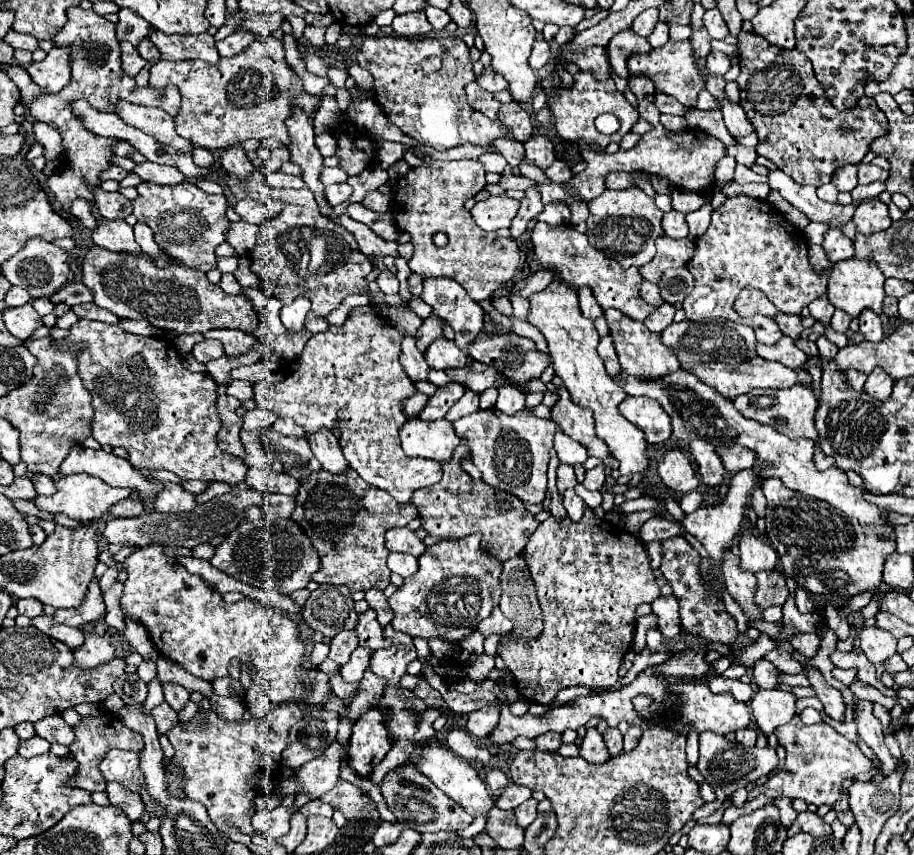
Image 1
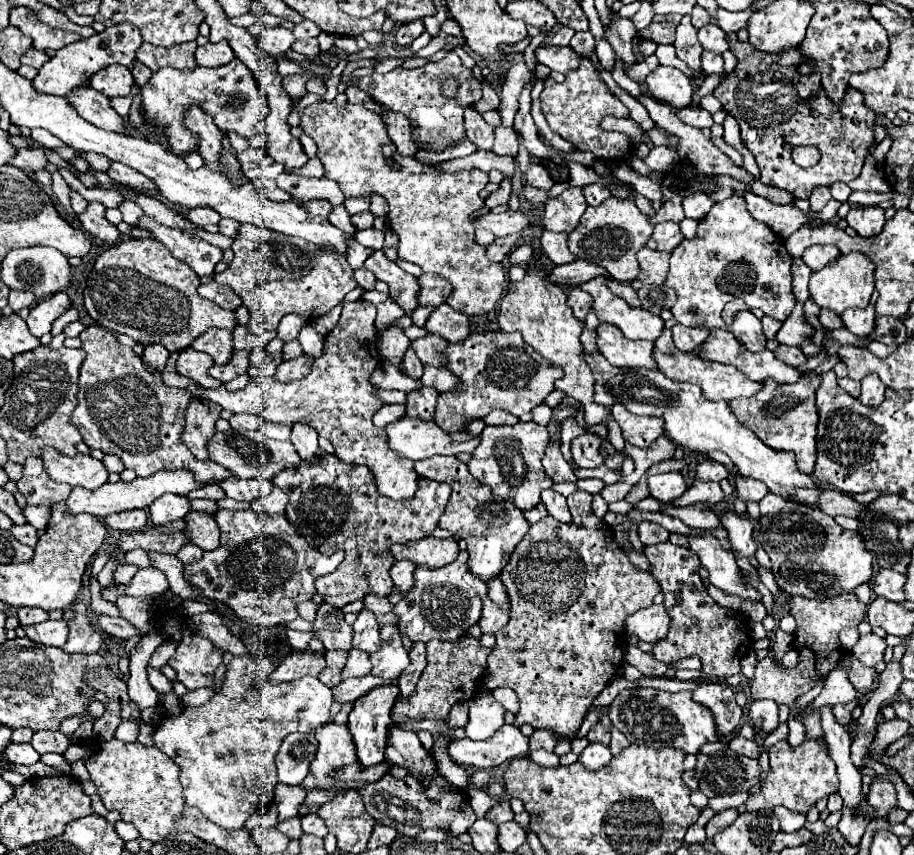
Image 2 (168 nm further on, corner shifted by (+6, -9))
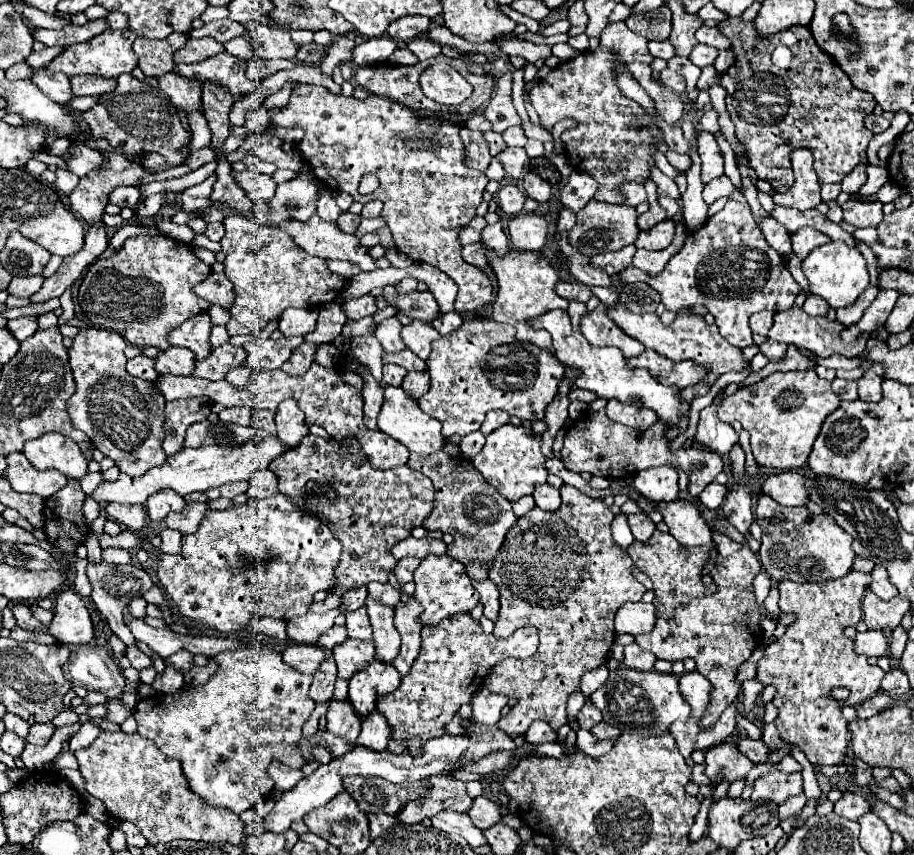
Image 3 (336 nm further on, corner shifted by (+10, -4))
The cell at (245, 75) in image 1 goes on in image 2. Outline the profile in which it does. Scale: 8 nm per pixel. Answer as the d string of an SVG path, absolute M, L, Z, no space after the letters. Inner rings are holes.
M237 58L217 68L201 68L201 66L193 70L161 68L143 86L143 110L145 116L155 126L163 128L171 150L179 156L197 150L197 136L193 136L193 132L183 128L183 114L185 108L189 108L191 104L199 104L207 114L211 114L215 124L223 132L237 132L247 140L255 136L259 130L263 130L263 122L269 114L263 88L257 84L251 70Z

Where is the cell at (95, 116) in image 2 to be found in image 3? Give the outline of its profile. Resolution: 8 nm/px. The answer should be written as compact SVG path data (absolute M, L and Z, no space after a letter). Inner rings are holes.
M37 69L37 71L33 71L31 81L37 83L37 87L55 103L67 105L75 97L71 91L71 83L69 83L67 75L51 73L47 69Z

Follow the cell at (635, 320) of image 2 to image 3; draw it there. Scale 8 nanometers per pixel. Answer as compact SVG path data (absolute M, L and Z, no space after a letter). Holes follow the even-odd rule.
M617 301L611 307L607 307L607 315L611 315L611 319L619 325L619 329L625 331L629 337L641 341L645 347L649 347L649 349L665 355L667 359L671 359L671 361L693 359L695 363L699 363L699 365L703 365L703 367L709 369L709 377L703 383L695 385L693 389L685 389L685 395L689 395L689 401L693 397L697 397L697 395L705 395L707 389L715 383L715 379L721 373L743 371L743 369L749 367L749 363L743 359L743 351L739 347L733 347L725 339L721 339L721 333L717 329L717 325L707 325L703 321L703 317L699 317L699 315L689 315L687 311L681 311L677 315L677 319L669 327L663 327L661 321L659 321L659 315L655 315L655 313L647 313L647 315L631 313L629 309L625 309L621 305L621 301Z

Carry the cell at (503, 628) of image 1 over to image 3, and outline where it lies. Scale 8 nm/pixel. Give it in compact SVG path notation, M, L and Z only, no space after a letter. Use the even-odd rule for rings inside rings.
M473 581L473 587L477 589L479 597L481 597L481 603L485 607L483 615L491 621L495 621L499 617L499 589L489 581Z

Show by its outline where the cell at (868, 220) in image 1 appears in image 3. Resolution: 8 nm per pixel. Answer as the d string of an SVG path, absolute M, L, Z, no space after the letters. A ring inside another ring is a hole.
M849 199L843 207L843 219L853 227L877 227L883 219L883 203L873 199Z

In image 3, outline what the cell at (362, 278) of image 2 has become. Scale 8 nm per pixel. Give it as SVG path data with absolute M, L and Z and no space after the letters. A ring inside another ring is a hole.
M327 261L327 263L329 263L329 269L331 269L333 273L345 275L347 279L355 277L357 273L361 273L361 267L355 265L355 263L351 263L351 261Z

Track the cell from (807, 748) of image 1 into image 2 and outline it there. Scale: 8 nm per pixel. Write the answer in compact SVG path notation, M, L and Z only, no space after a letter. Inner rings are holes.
M781 740L769 748L769 764L771 764L771 772L765 776L761 790L757 794L749 796L745 802L745 808L749 812L757 812L763 808L773 810L775 806L785 806L789 810L807 814L807 810L813 804L817 804L817 800L827 798L829 794L837 792L837 788L839 788L835 764L829 758L829 754L821 742L805 740L801 746L791 748L787 744L787 740Z

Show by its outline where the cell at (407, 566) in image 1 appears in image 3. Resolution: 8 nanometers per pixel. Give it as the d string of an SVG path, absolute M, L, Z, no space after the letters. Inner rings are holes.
M403 557L397 561L397 567L393 569L393 573L395 573L399 585L413 581L413 571L417 569L417 565L419 565L419 559L415 559L415 557Z

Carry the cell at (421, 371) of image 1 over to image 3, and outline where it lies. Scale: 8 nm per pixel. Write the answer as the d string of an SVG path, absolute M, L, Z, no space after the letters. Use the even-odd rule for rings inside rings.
M389 317L381 321L381 325L375 329L375 337L383 345L385 353L399 353L405 349L401 341L401 323L397 321L397 317Z

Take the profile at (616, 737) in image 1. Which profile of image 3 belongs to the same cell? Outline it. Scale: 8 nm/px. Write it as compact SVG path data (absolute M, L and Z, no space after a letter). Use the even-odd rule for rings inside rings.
M585 703L583 709L581 709L579 715L577 715L577 723L579 723L581 729L593 729L593 727L595 727L597 723L601 723L601 721L603 721L601 711L599 711L597 707L589 705L589 703Z

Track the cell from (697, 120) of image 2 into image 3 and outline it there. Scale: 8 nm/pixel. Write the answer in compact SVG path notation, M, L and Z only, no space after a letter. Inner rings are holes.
M713 109L705 111L705 113L703 113L703 115L697 119L697 123L695 123L695 131L697 131L697 133L701 133L701 131L707 131L707 133L711 133L711 135L719 133L717 113L715 113Z

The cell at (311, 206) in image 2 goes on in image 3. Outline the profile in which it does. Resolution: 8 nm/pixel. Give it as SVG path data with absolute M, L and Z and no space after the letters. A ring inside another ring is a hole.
M301 173L299 177L277 185L277 195L269 201L273 207L273 219L309 219L317 207L317 185L311 173Z

